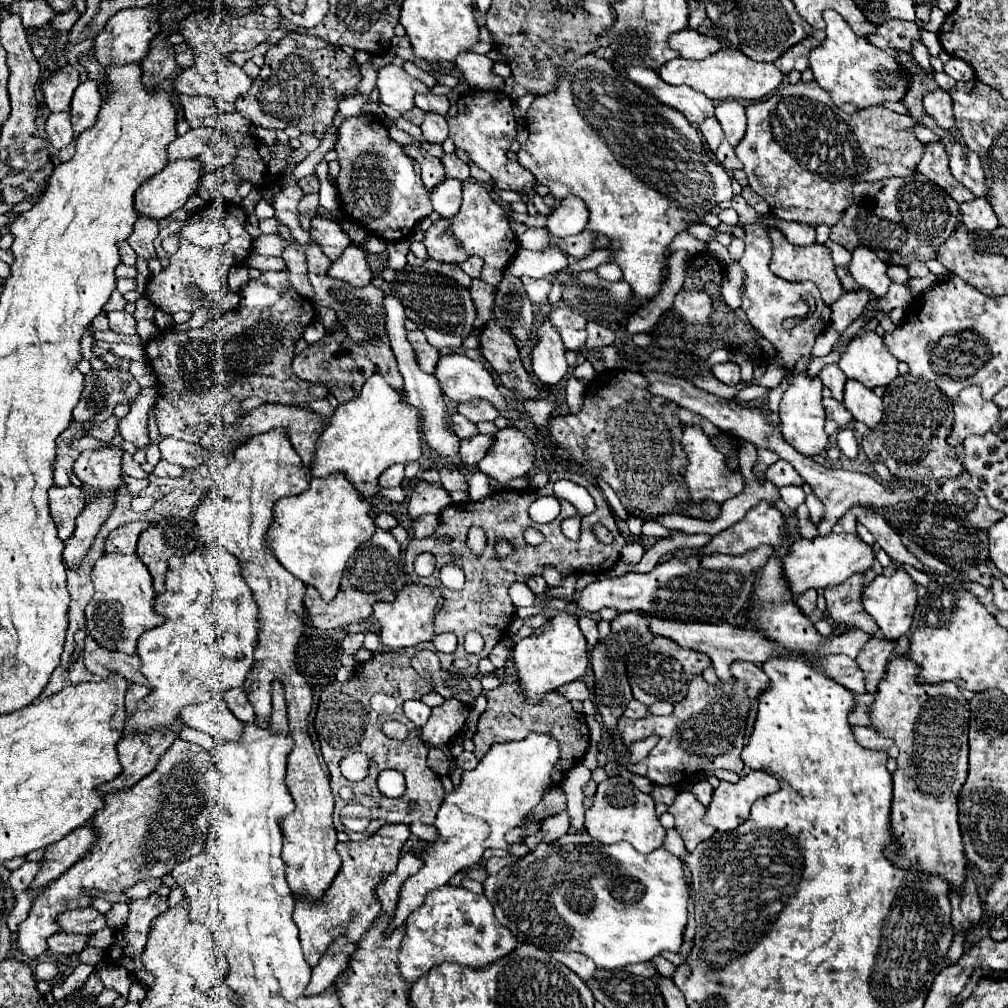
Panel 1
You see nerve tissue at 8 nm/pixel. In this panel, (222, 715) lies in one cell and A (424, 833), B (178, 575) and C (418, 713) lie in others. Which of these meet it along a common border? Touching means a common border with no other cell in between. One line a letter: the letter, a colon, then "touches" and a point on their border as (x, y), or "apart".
A: apart
B: touches (200, 702)
C: apart

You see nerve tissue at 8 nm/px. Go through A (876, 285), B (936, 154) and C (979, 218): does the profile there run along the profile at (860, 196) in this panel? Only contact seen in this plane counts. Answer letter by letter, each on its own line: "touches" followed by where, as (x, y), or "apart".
A: touches (873, 252)
B: touches (939, 186)
C: touches (959, 213)

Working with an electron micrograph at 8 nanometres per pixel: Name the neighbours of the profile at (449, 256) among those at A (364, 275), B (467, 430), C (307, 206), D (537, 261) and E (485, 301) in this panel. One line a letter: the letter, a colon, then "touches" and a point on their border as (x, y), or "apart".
A: apart
B: apart
C: apart
D: apart
E: apart

